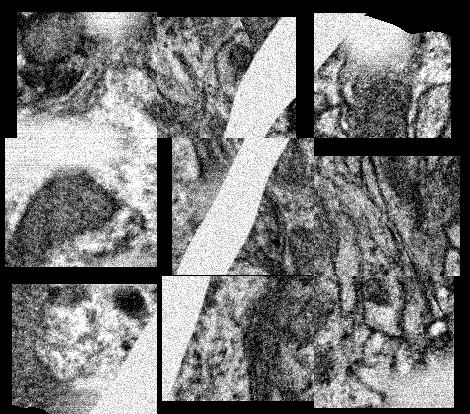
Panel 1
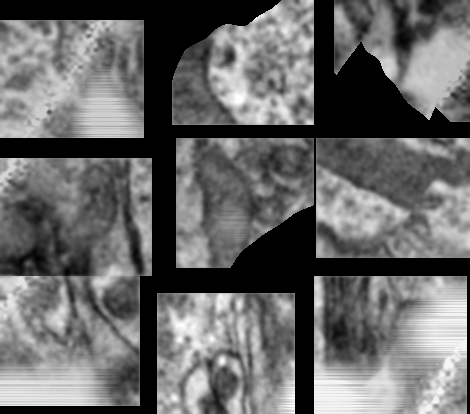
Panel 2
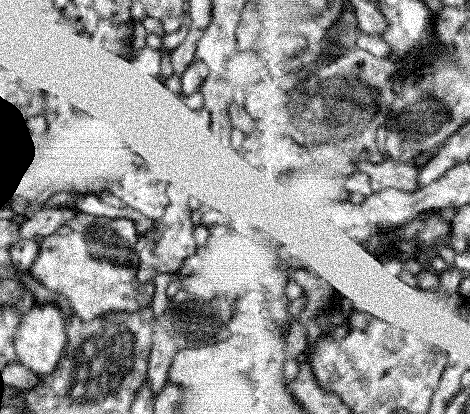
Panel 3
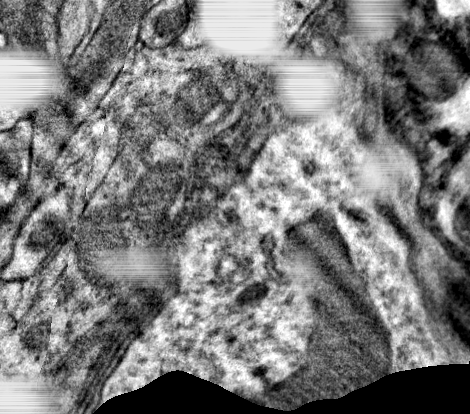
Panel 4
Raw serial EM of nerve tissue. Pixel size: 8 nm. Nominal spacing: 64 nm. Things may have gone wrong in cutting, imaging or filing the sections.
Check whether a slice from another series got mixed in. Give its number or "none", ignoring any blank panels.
3

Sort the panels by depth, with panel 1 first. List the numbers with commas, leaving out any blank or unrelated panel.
1, 4, 2

